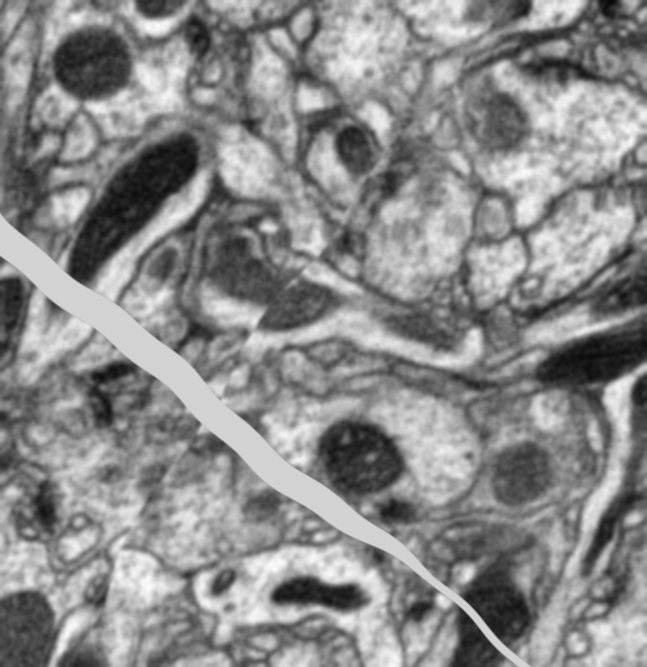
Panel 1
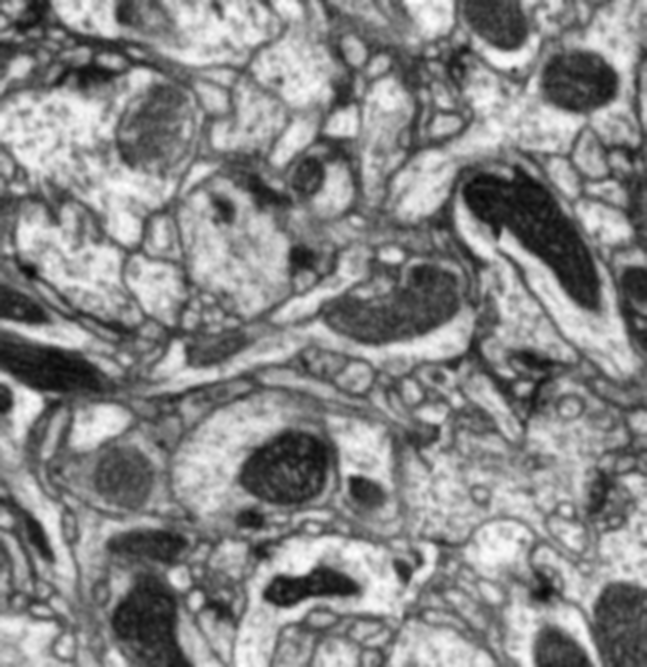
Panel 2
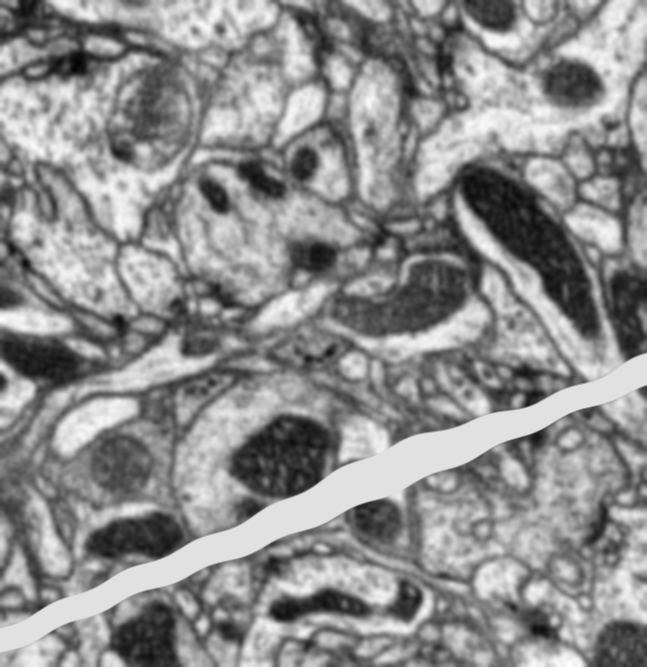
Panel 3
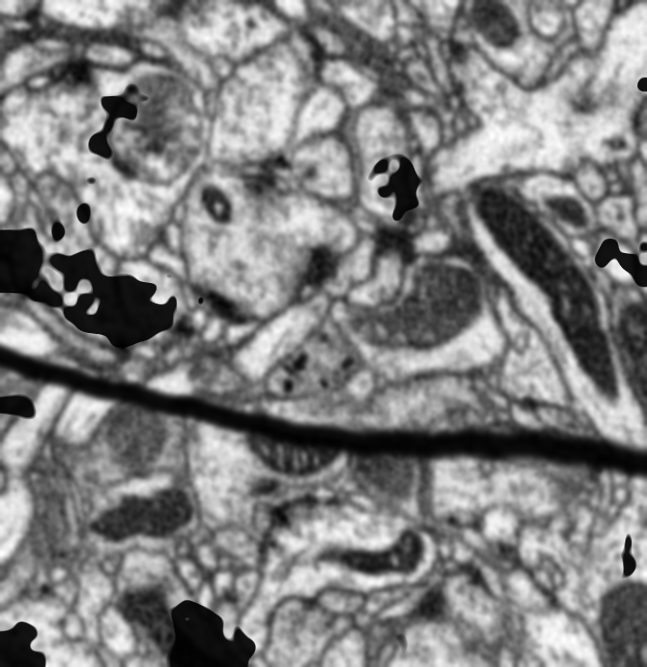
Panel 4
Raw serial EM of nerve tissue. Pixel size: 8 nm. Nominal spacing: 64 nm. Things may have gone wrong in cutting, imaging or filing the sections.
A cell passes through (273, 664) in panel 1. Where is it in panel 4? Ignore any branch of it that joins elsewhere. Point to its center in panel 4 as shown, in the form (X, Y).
(344, 665)

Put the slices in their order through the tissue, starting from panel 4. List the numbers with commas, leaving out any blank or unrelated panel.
4, 3, 2, 1

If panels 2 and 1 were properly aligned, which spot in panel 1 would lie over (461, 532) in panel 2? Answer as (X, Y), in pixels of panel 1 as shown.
(170, 562)

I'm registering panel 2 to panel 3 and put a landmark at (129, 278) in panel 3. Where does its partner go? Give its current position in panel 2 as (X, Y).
(133, 286)

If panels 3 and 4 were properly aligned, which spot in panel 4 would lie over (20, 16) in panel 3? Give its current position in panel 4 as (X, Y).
(25, 25)

